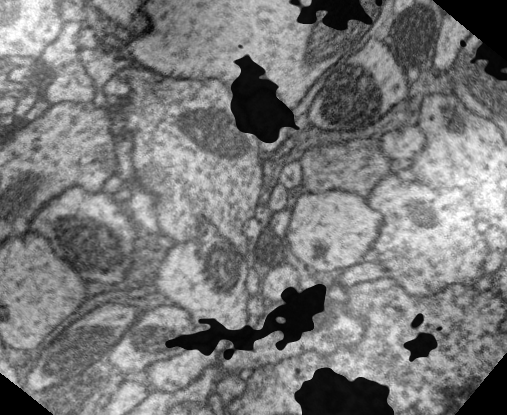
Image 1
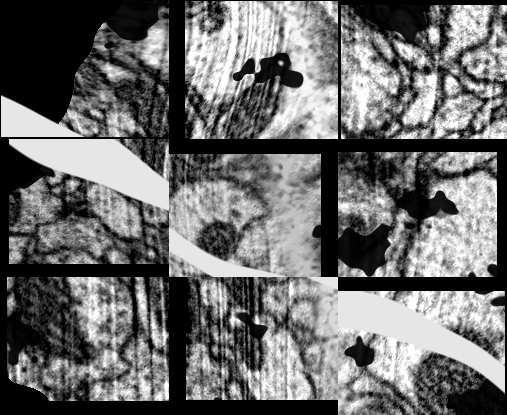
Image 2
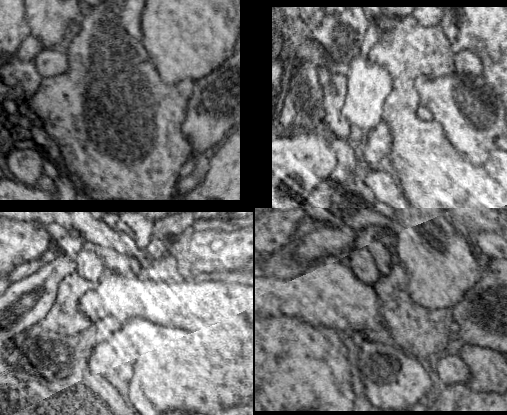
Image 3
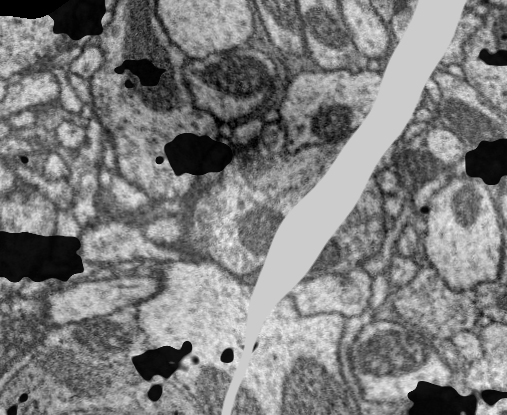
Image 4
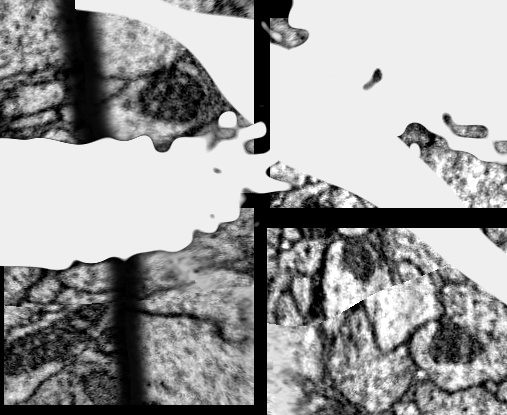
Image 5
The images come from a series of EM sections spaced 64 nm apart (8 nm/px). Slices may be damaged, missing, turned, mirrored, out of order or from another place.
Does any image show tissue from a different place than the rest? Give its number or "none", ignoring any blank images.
none

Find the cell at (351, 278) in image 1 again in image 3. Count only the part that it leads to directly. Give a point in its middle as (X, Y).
(493, 245)

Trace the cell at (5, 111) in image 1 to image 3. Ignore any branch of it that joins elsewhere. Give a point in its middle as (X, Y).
(26, 166)

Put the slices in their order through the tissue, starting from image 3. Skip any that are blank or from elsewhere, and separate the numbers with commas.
3, 5, 2, 4, 1

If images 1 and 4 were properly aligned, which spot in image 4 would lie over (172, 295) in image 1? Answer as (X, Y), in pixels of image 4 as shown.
(309, 75)

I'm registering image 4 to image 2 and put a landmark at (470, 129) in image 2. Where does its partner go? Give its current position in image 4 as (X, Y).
(120, 272)

